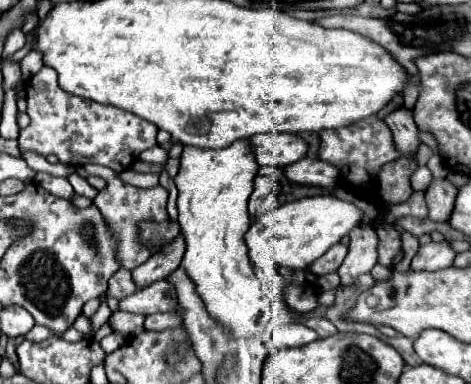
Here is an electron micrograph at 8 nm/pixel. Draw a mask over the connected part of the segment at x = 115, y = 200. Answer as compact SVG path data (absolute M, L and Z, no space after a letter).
M86 164L86 166L78 166L76 172L84 178L86 176L102 176L106 180L106 188L98 192L98 196L94 198L94 204L100 210L100 214L104 216L108 228L112 230L112 234L118 242L114 254L116 254L116 260L120 262L120 266L126 268L126 270L134 270L136 266L140 266L140 262L146 262L152 254L144 254L144 250L140 250L140 246L136 246L136 242L132 242L132 226L136 226L136 222L140 222L140 218L168 218L168 214L166 214L168 192L162 186L142 190L142 188L136 188L136 186L124 184L118 178L118 172L114 172L106 166Z

